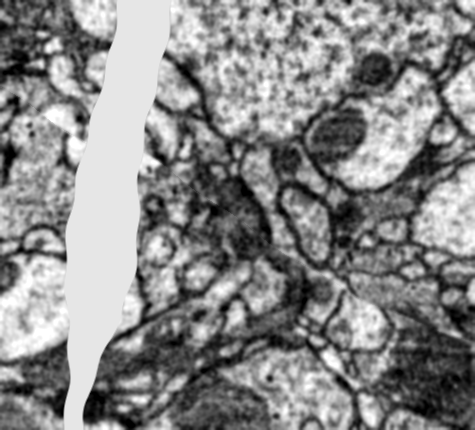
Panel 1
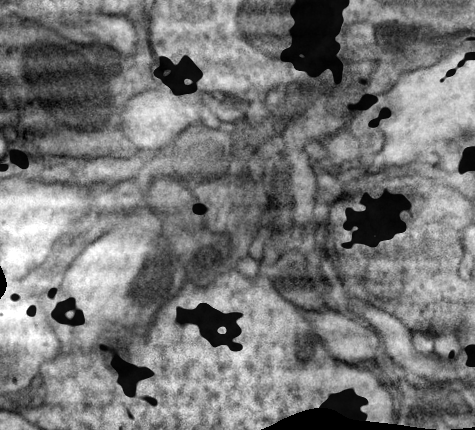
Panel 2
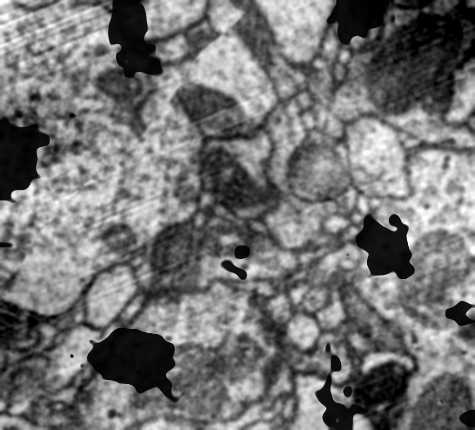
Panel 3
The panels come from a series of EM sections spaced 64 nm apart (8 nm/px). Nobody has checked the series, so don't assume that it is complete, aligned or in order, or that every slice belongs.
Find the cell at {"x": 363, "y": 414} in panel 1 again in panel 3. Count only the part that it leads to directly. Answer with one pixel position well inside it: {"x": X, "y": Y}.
{"x": 470, "y": 87}

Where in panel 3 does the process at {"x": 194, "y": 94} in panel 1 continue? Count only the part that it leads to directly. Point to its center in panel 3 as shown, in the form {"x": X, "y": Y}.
{"x": 105, "y": 299}

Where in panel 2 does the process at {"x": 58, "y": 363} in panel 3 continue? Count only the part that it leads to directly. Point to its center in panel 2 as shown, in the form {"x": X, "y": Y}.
{"x": 395, "y": 338}

